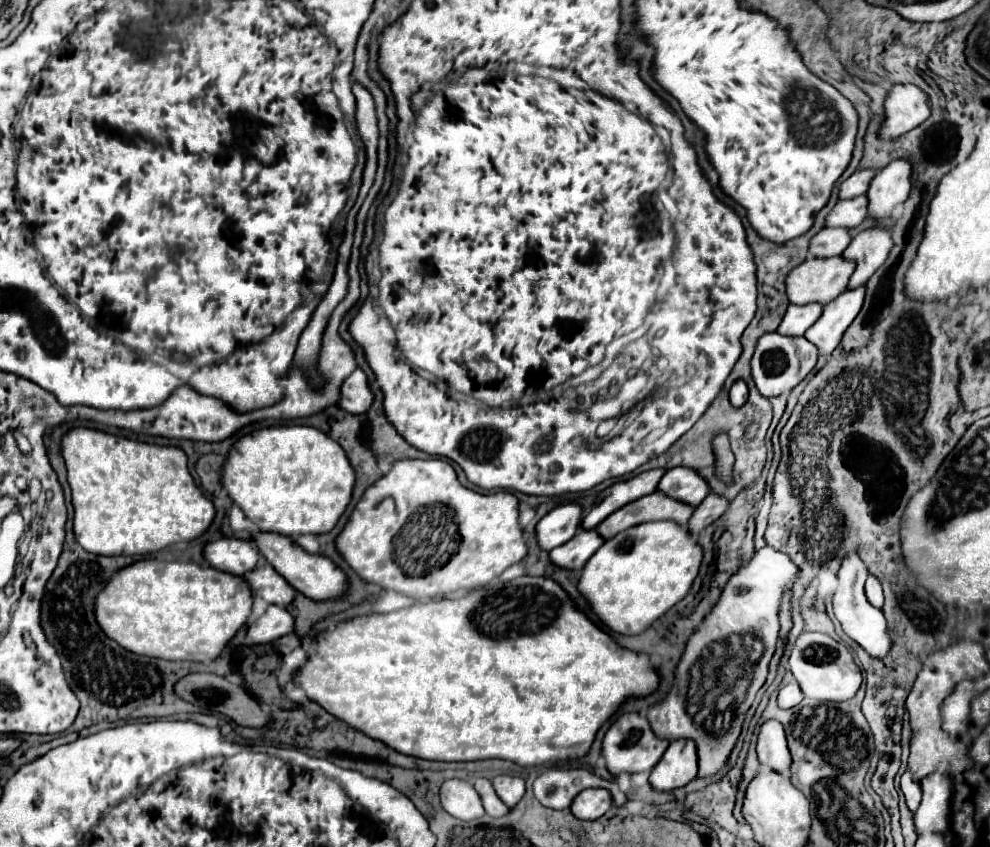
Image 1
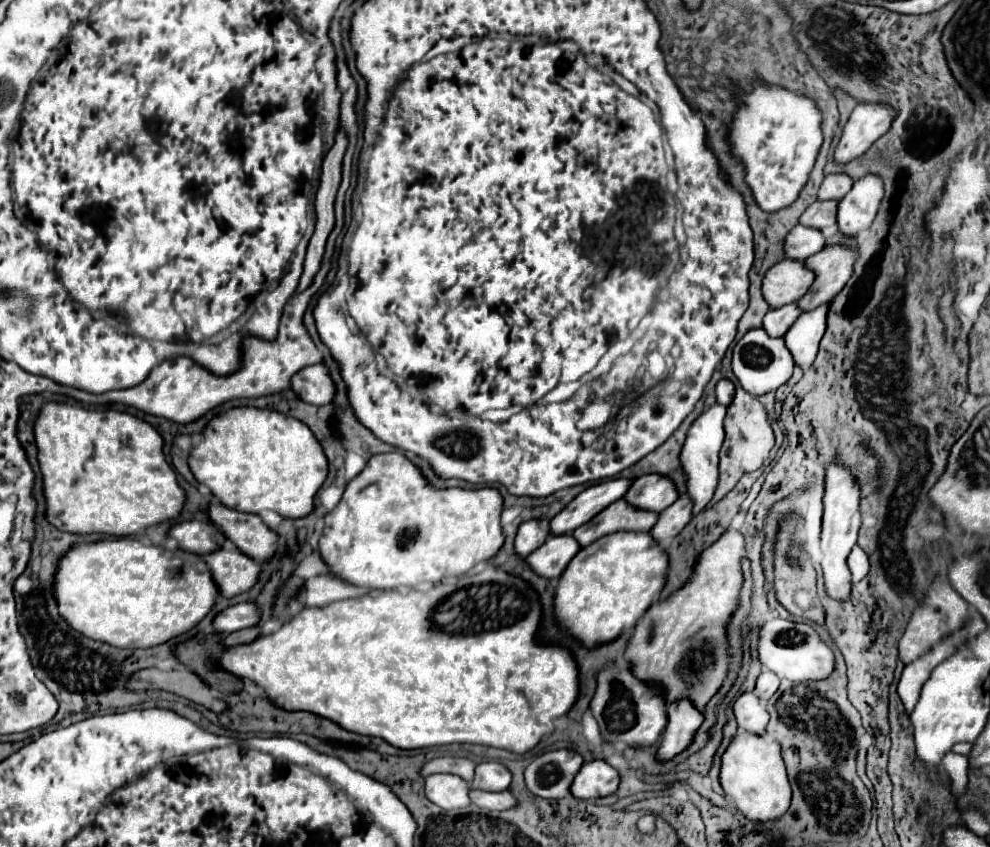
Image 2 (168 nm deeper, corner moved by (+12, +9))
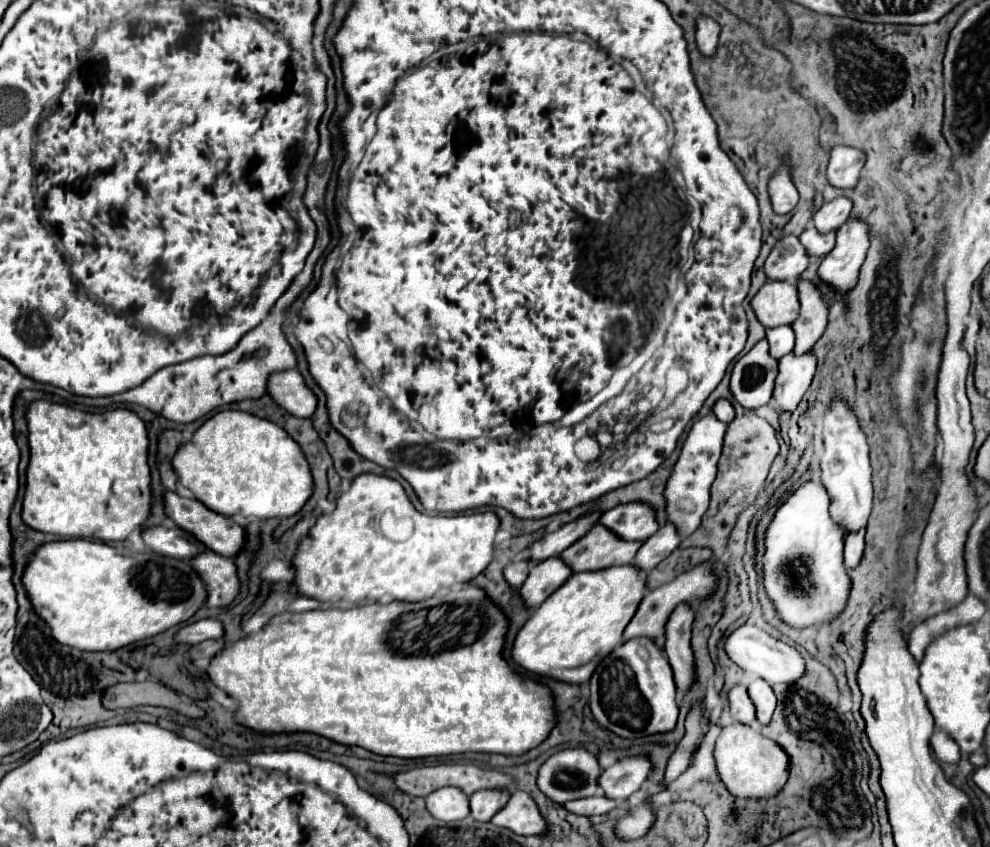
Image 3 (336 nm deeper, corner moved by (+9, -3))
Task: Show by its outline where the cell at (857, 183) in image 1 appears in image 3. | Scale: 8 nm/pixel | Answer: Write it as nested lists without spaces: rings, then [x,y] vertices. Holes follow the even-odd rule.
[[[838,197],[830,203],[824,203],[820,211],[814,215],[814,227],[820,233],[838,231],[848,221],[850,209],[852,209],[852,201],[848,197]]]

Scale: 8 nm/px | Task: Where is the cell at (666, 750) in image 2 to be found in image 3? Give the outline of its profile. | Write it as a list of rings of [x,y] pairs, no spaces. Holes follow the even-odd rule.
[[[688,603],[676,605],[666,621],[666,643],[664,651],[668,663],[674,671],[674,681],[678,689],[688,689],[694,681],[694,657],[690,649],[690,627],[694,621],[694,611]]]

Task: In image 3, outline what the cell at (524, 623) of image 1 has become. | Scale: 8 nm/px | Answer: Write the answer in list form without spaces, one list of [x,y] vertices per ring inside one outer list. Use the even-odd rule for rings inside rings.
[[[464,587],[458,593],[448,593],[444,597],[430,597],[418,603],[402,603],[392,601],[388,605],[362,605],[352,609],[316,609],[316,611],[304,611],[304,613],[280,613],[274,615],[258,633],[248,633],[242,639],[228,643],[208,665],[208,677],[210,681],[222,689],[228,697],[238,701],[238,709],[234,713],[236,723],[256,731],[256,733],[294,733],[294,731],[306,731],[316,733],[326,739],[332,739],[342,745],[358,745],[362,749],[368,749],[376,755],[392,755],[392,757],[404,757],[404,759],[418,759],[418,757],[440,757],[440,755],[456,755],[456,753],[502,753],[502,755],[522,755],[536,745],[540,745],[550,729],[554,727],[554,699],[548,691],[548,687],[538,685],[532,679],[526,679],[512,671],[508,663],[502,659],[502,643],[506,635],[508,619],[502,615],[502,611],[486,597],[486,593],[478,587]],[[418,609],[426,609],[416,613],[414,619],[410,619],[410,629],[404,631],[404,613],[412,613]]]

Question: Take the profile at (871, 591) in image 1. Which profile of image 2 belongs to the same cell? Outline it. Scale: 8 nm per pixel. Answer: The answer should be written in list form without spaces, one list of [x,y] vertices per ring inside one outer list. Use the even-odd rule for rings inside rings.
[[[857,545],[853,547],[853,551],[851,551],[847,563],[849,563],[849,569],[851,569],[853,583],[855,583],[855,581],[861,581],[861,579],[869,573],[869,559],[867,559],[865,551],[863,551],[861,547],[857,547]]]

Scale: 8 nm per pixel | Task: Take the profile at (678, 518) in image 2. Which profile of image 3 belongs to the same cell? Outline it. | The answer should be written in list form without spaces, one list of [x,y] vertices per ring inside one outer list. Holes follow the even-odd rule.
[[[666,523],[664,527],[660,527],[636,553],[634,557],[634,565],[642,571],[648,573],[650,569],[654,569],[662,559],[666,559],[676,547],[680,545],[680,535],[676,533],[676,527],[672,523]]]

